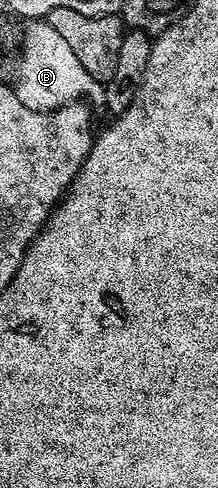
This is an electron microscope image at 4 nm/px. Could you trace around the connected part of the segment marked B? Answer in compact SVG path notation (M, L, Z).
M34 20L20 38L20 61L16 66L18 99L33 110L59 110L70 102L85 100L87 103L105 103L106 92L103 83L97 82L88 72L84 72L84 64L68 48L68 43L58 35L56 30L44 20Z

